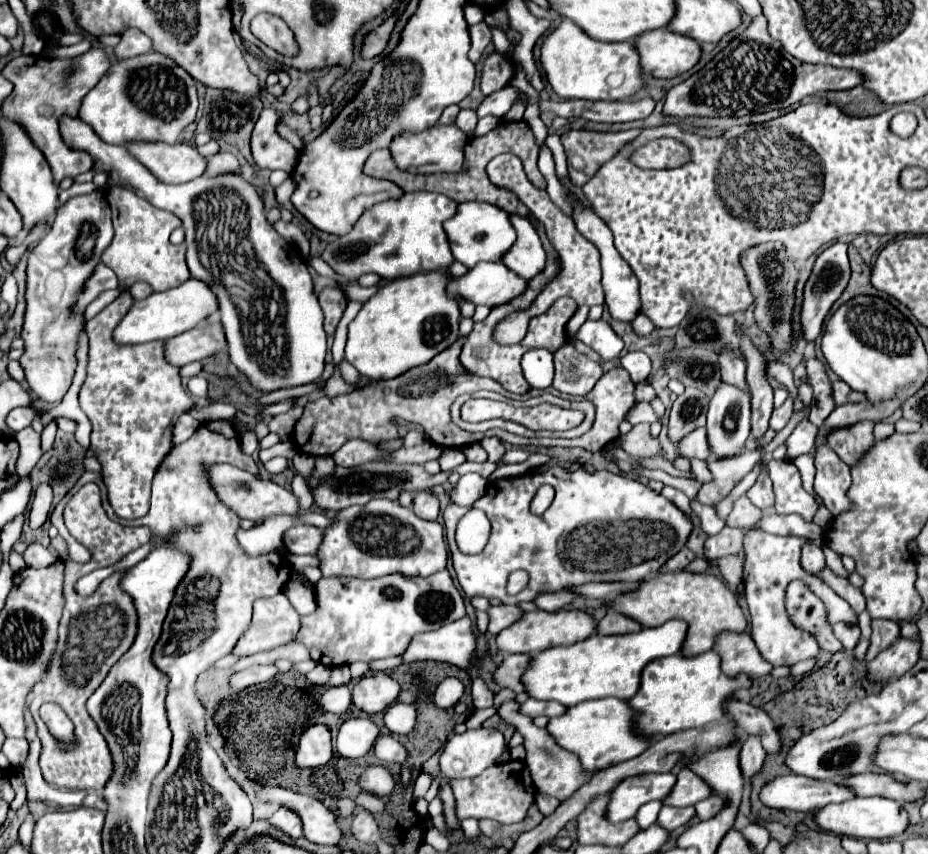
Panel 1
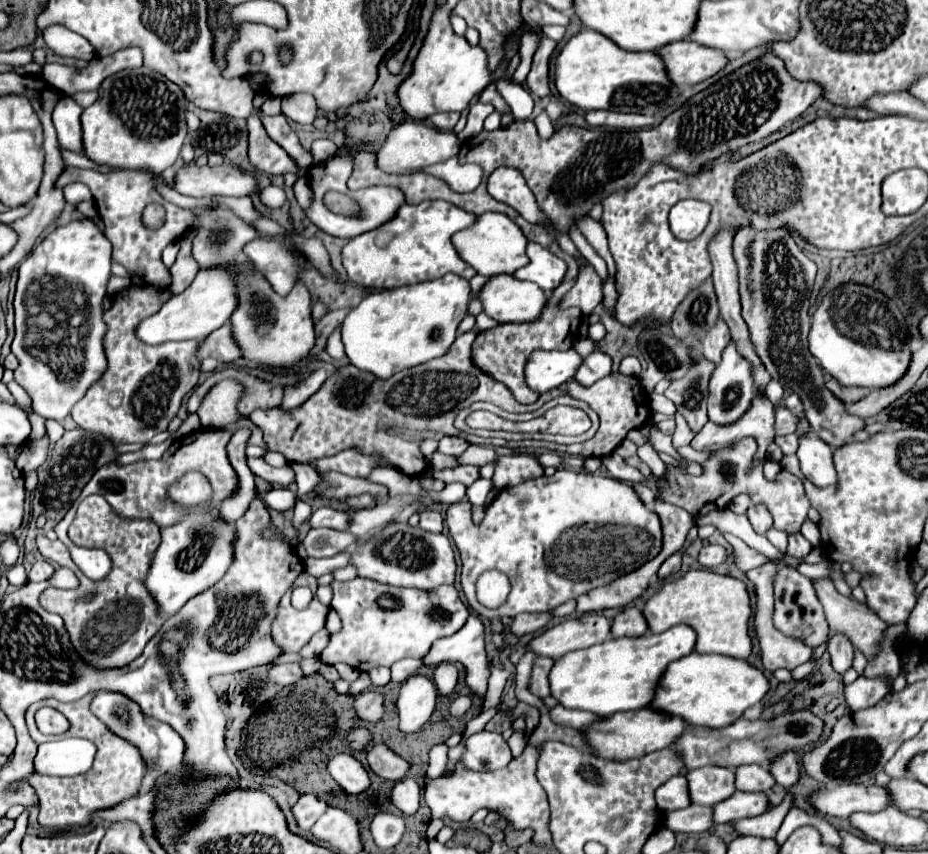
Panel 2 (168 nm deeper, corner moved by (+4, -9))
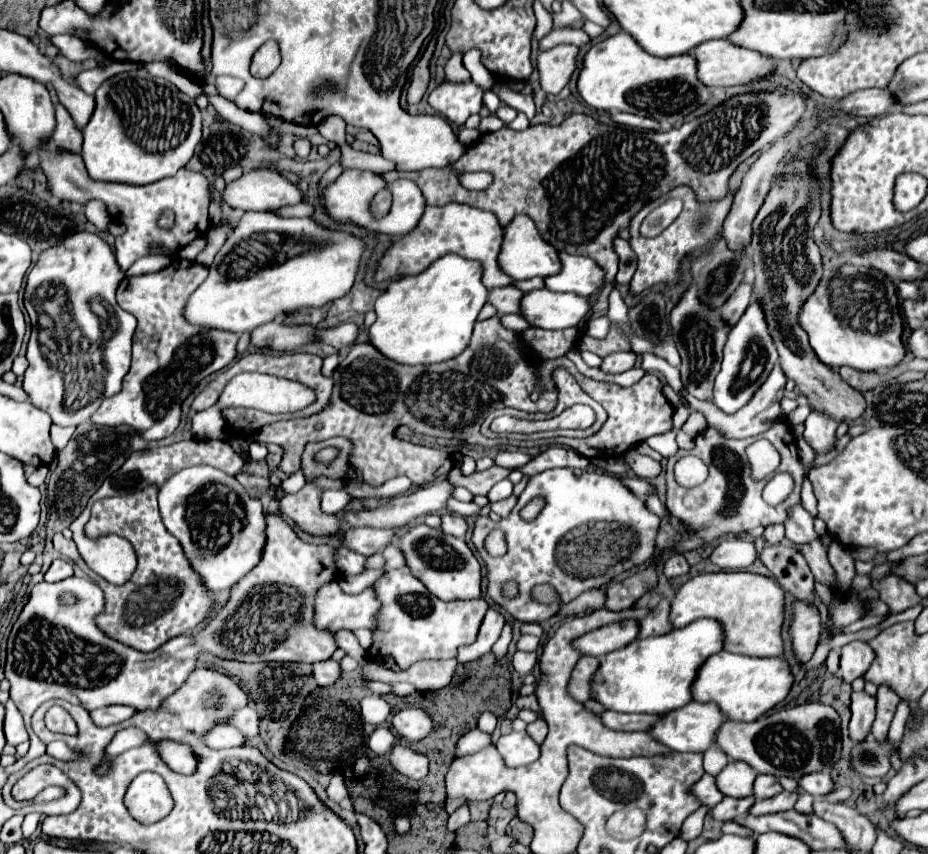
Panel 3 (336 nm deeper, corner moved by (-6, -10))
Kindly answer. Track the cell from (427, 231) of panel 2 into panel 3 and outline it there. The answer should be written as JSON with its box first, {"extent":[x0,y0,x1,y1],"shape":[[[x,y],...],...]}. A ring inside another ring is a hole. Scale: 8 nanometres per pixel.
{"extent":[375,204,513,290],"shape":[[[465,204],[427,206],[419,226],[387,250],[387,254],[381,260],[381,266],[379,266],[375,280],[381,282],[381,280],[395,278],[395,276],[423,272],[433,260],[437,260],[439,256],[443,256],[447,252],[453,252],[453,254],[465,256],[469,260],[483,262],[483,268],[485,268],[483,270],[483,284],[489,290],[495,286],[511,286],[513,278],[505,276],[505,272],[501,272],[497,266],[497,254],[501,248],[501,240],[503,240],[503,228],[491,212],[485,212],[485,210],[479,210],[473,206],[465,206]]]}

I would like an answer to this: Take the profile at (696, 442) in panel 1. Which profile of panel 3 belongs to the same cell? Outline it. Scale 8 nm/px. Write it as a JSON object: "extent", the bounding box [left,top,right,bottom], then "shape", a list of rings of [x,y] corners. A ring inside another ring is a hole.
{"extent":[681,364,787,439],"shape":[[[775,364],[773,372],[771,372],[771,374],[769,374],[769,378],[763,382],[763,386],[753,394],[753,398],[749,400],[749,404],[747,404],[745,408],[741,408],[739,412],[729,414],[729,416],[727,416],[725,412],[721,412],[717,406],[713,406],[713,404],[709,404],[709,402],[701,402],[701,400],[693,398],[693,396],[687,392],[686,385],[683,386],[681,393],[686,397],[689,404],[691,404],[695,410],[705,412],[705,416],[707,416],[707,424],[709,424],[709,426],[715,426],[715,428],[717,428],[717,430],[721,430],[727,438],[742,439],[745,437],[756,436],[757,430],[767,431],[769,426],[773,424],[773,420],[775,420],[775,418],[781,418],[781,416],[783,416],[783,412],[781,412],[781,408],[779,408],[779,400],[783,398],[785,382],[787,382],[787,376],[783,374],[781,366],[779,366],[779,364]]]}

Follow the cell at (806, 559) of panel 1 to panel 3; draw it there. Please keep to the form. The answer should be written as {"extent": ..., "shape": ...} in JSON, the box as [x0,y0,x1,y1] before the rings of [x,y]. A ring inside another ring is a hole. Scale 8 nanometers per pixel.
{"extent":[783,502,819,544],"shape":[[[801,502],[789,508],[789,516],[783,526],[785,526],[785,536],[795,544],[805,544],[819,538],[813,530],[813,516],[803,508]]]}

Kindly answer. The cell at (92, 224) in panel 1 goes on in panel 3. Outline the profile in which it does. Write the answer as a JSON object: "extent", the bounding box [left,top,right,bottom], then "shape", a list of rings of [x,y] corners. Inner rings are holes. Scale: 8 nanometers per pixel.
{"extent":[23,232,137,426],"shape":[[[75,232],[47,248],[27,276],[23,304],[31,316],[33,330],[27,346],[29,368],[25,370],[23,390],[33,406],[51,416],[53,424],[79,426],[91,418],[105,398],[121,390],[121,382],[131,366],[131,340],[137,328],[137,320],[115,300],[121,278],[125,276],[121,274],[109,244],[99,234],[89,232]]]}

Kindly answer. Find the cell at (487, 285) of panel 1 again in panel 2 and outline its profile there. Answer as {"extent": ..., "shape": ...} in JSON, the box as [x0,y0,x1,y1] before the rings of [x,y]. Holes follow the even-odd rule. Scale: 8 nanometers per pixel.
{"extent":[475,275,547,323],"shape":[[[495,275],[489,277],[489,281],[481,287],[481,291],[475,295],[481,305],[483,311],[495,319],[497,323],[527,323],[539,317],[547,297],[545,293],[535,285],[535,283],[527,283],[527,281],[519,281],[513,275]]]}

